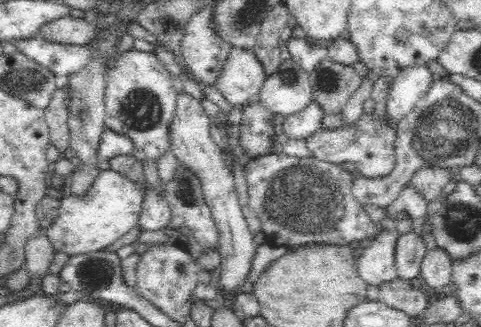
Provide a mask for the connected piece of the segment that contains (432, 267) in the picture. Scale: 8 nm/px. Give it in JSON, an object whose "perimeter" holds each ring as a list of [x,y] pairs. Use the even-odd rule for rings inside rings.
{"perimeter":[[[445,248],[428,249],[421,262],[419,278],[434,294],[450,284],[452,257]]]}

